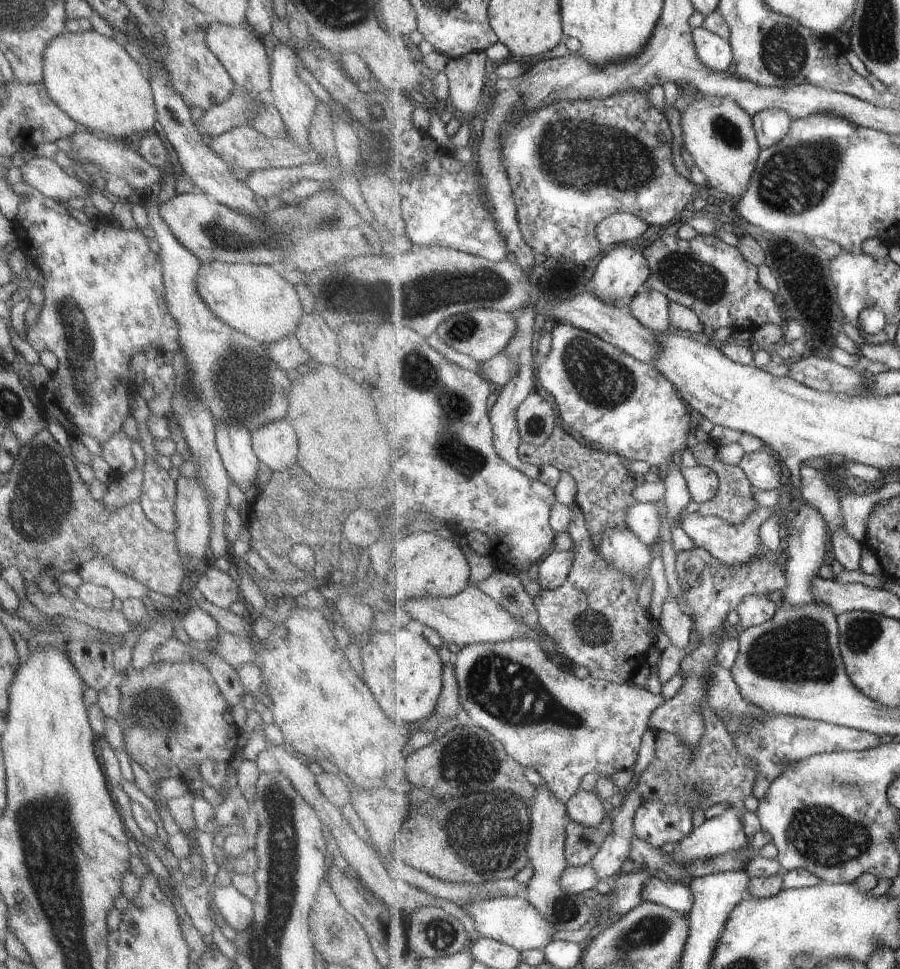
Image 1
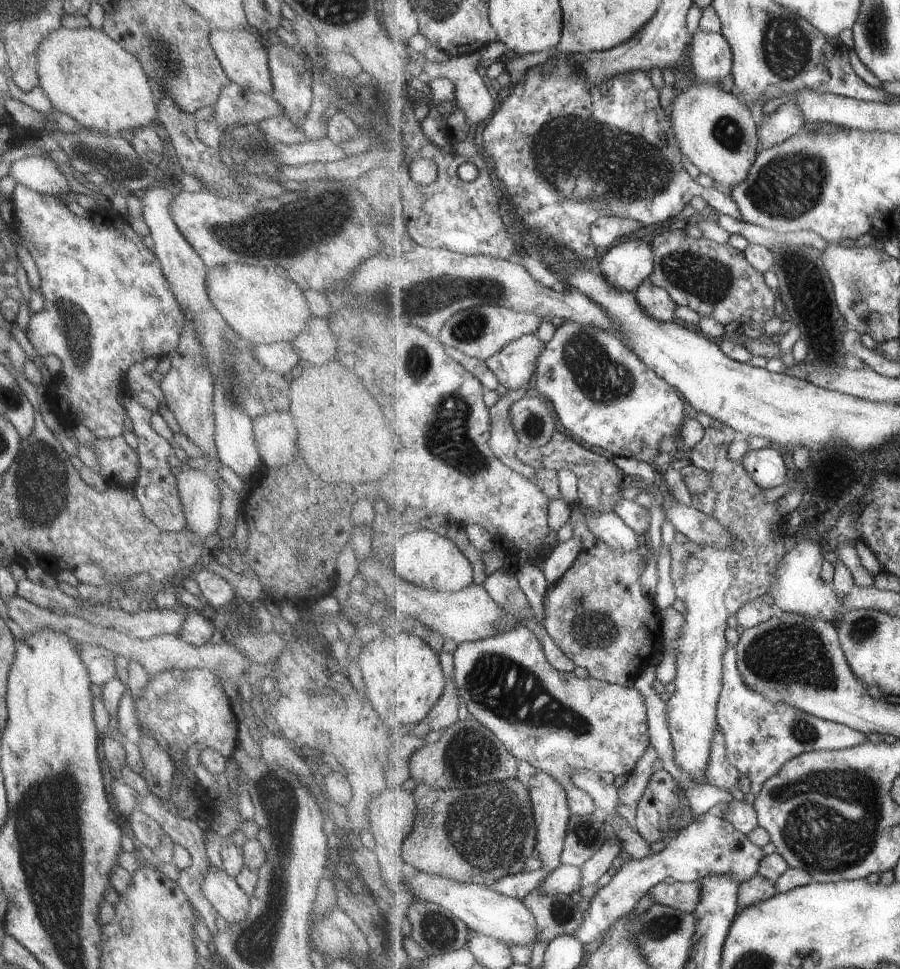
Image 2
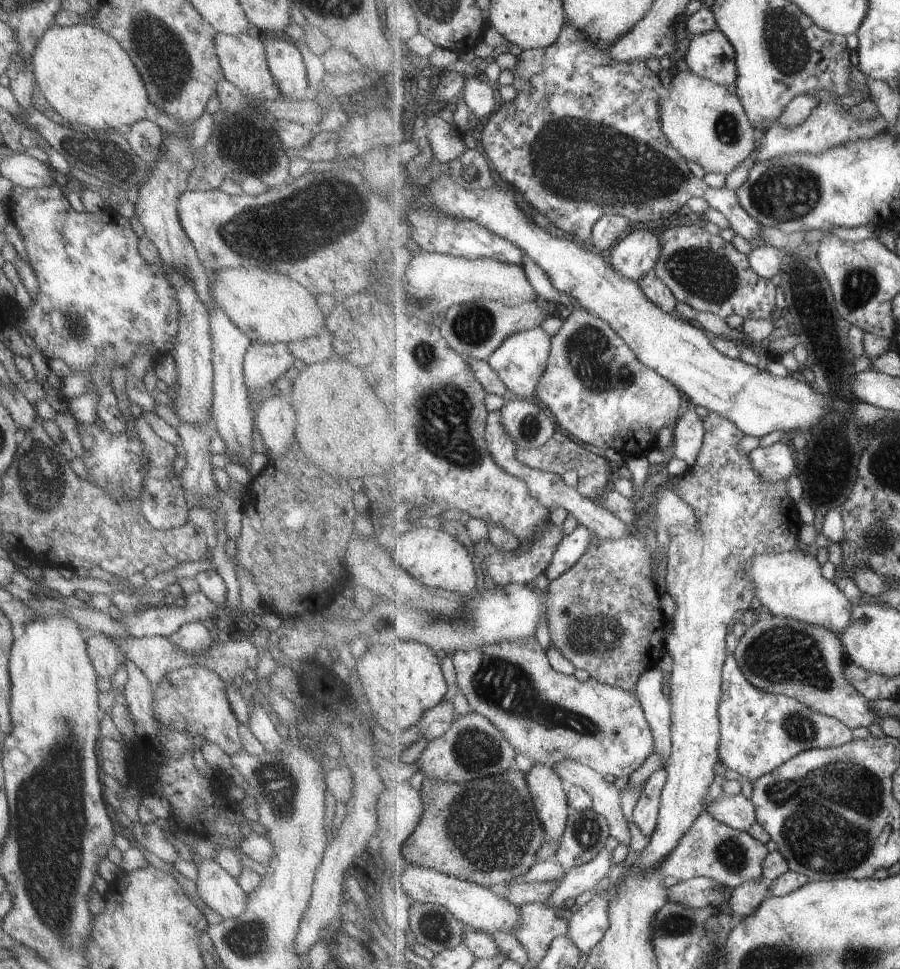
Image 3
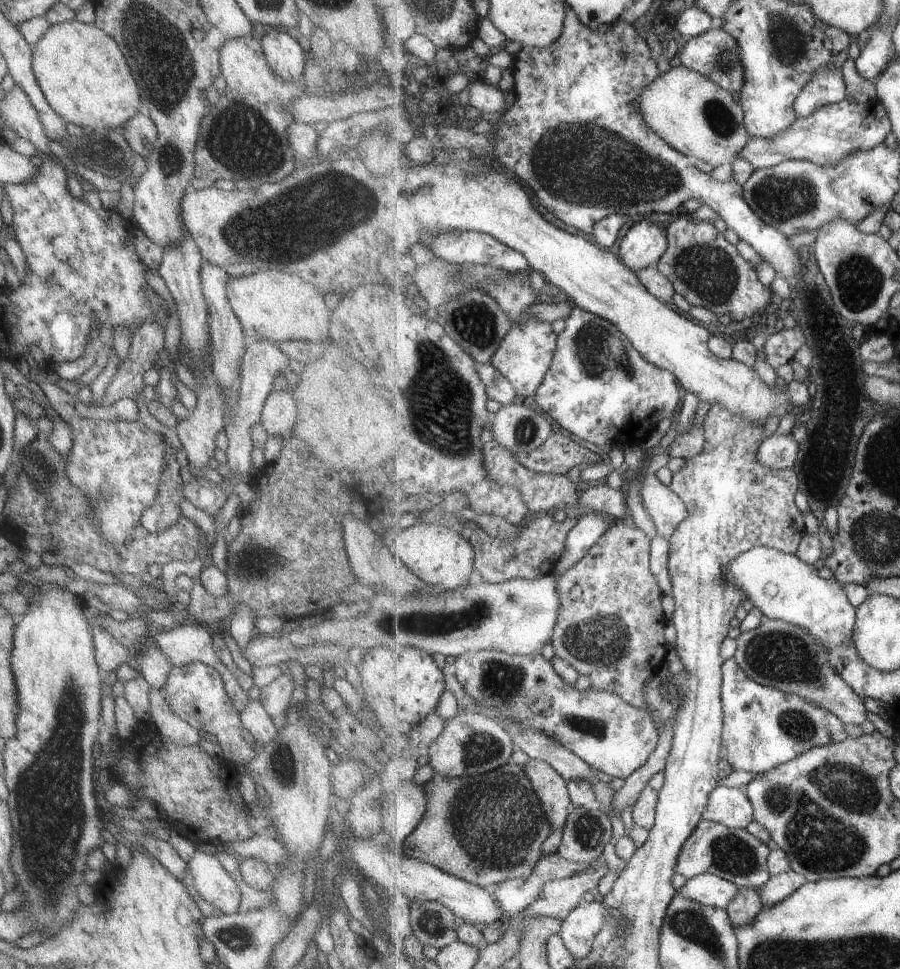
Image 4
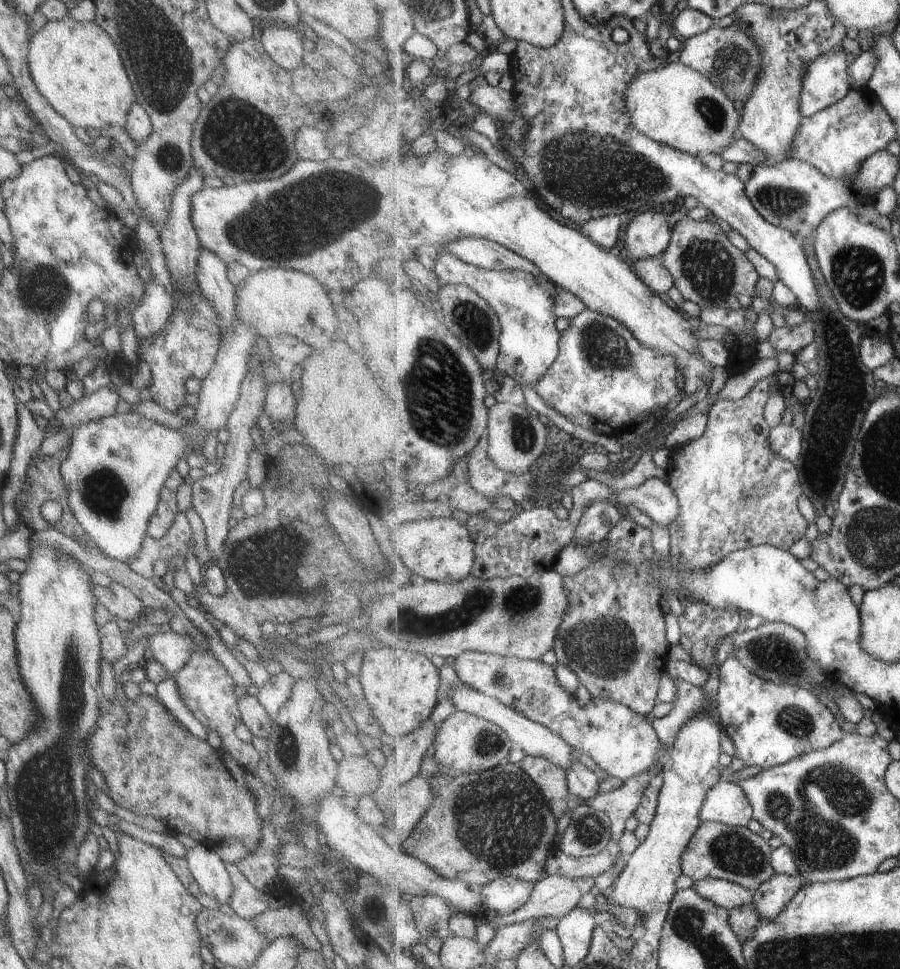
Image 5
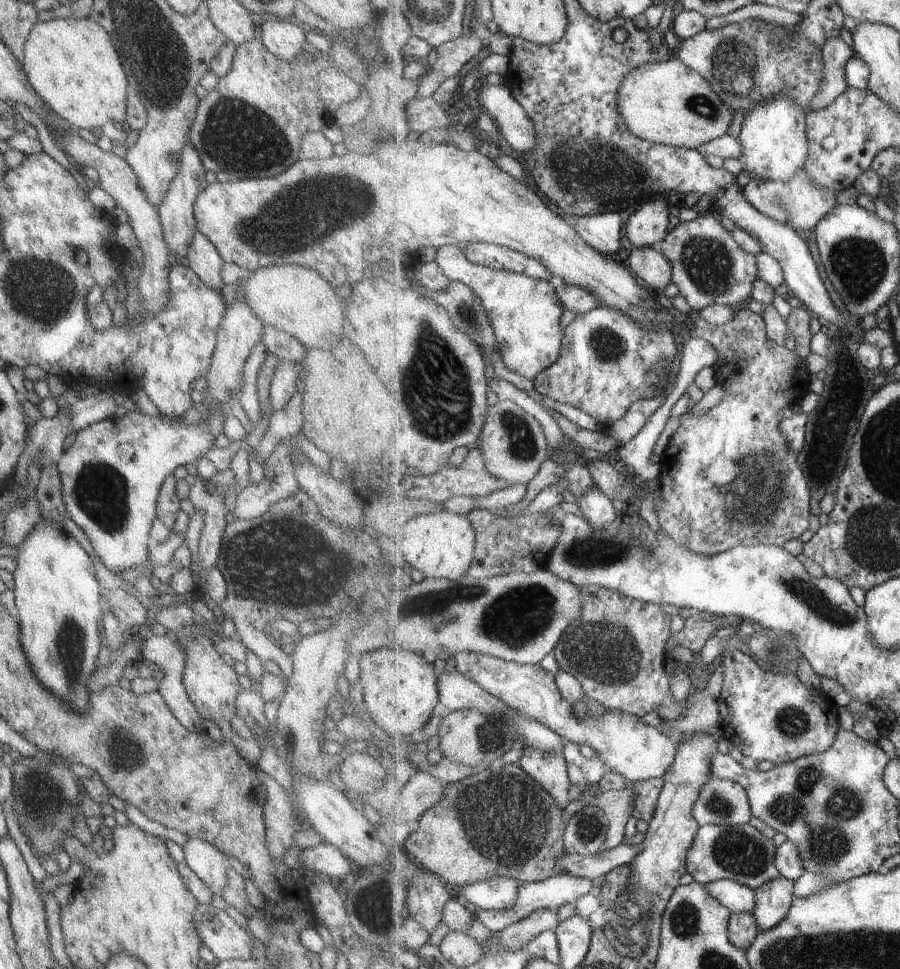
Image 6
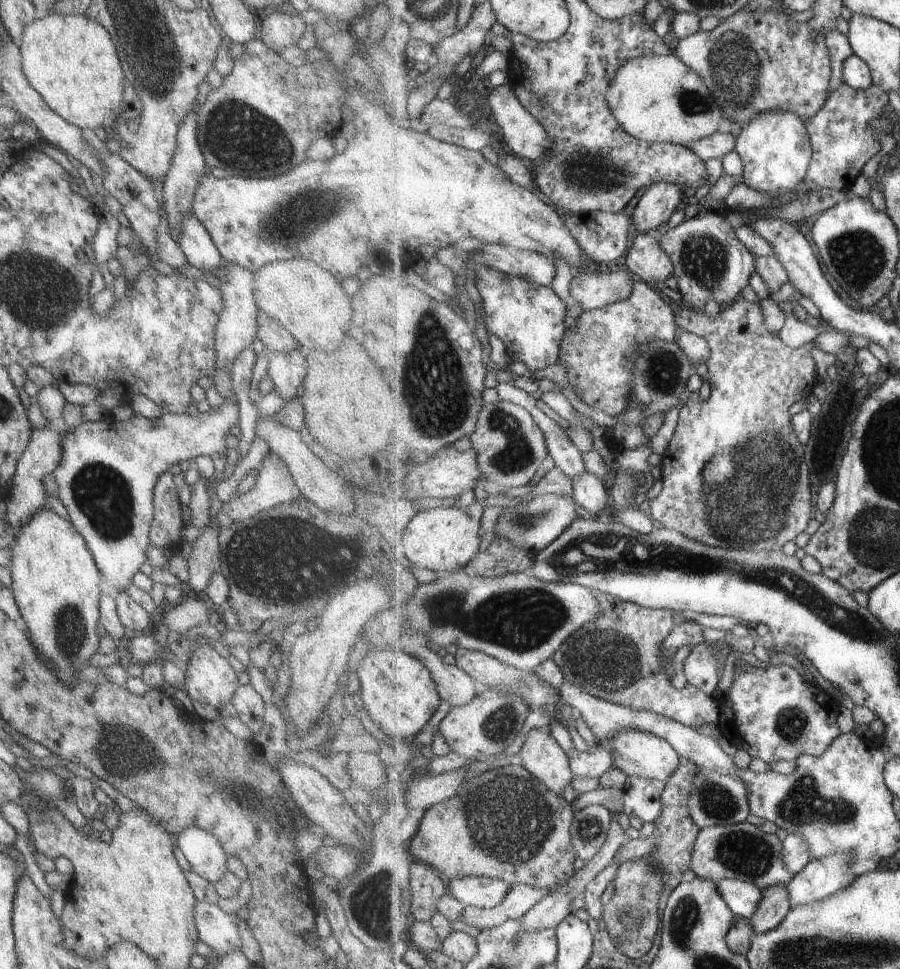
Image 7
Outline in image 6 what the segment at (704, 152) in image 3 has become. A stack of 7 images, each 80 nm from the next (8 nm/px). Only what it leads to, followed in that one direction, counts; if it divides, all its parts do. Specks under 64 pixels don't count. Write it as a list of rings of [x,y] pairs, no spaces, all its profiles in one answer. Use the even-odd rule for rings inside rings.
[[[679,58],[659,63],[645,62],[631,70],[621,84],[620,94],[617,94],[617,106],[625,118],[625,124],[638,138],[692,150],[725,136],[733,124],[733,110],[721,100],[703,75],[686,66]]]

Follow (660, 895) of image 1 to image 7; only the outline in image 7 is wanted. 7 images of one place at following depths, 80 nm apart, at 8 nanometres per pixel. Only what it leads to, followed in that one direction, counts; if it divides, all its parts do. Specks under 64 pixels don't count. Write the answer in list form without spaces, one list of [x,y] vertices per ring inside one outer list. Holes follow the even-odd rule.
[[[723,879],[717,884],[720,893],[737,917],[751,918],[763,900],[764,889],[759,888],[756,884],[733,879]]]

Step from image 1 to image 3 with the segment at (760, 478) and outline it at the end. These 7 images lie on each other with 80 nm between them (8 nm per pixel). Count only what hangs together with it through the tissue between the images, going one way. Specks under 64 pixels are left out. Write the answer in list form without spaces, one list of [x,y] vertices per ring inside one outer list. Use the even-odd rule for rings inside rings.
[[[781,439],[770,446],[757,447],[748,454],[764,481],[783,482],[795,472],[795,450],[787,443],[787,439]]]

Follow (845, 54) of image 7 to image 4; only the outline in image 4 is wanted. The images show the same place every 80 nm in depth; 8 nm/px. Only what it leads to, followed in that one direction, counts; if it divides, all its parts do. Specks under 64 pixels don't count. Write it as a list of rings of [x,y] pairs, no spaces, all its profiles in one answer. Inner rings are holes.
[[[823,66],[813,74],[811,82],[805,86],[803,93],[797,98],[797,119],[809,117],[829,104],[845,101],[848,98],[845,88],[845,77],[841,66]]]

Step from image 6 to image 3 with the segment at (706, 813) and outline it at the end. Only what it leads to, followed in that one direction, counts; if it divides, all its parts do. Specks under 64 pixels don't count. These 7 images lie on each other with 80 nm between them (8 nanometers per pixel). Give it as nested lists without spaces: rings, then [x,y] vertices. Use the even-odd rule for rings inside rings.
[[[722,792],[716,800],[708,804],[706,809],[717,820],[741,832],[748,832],[758,822],[753,801],[740,793],[729,795]]]

